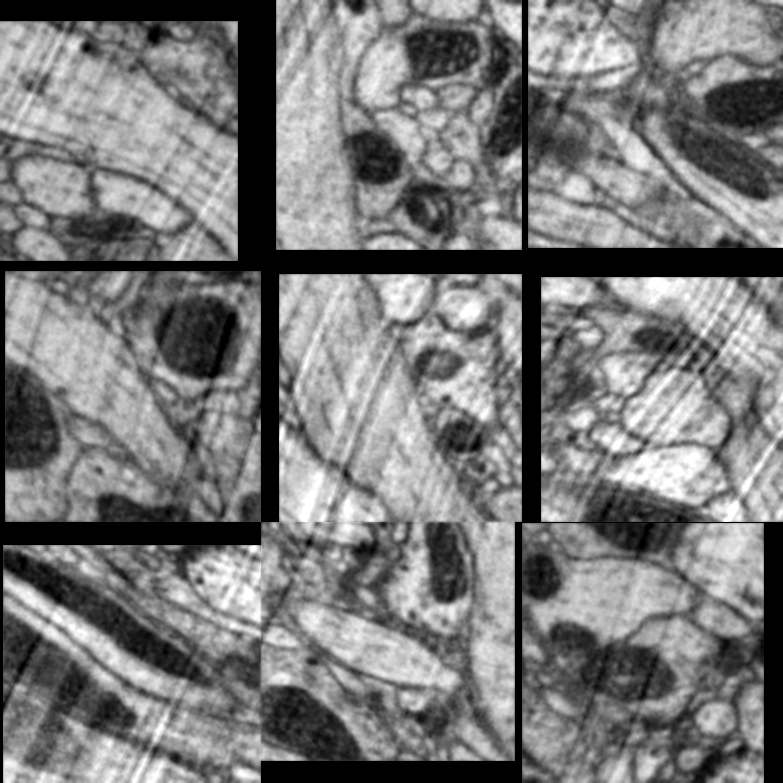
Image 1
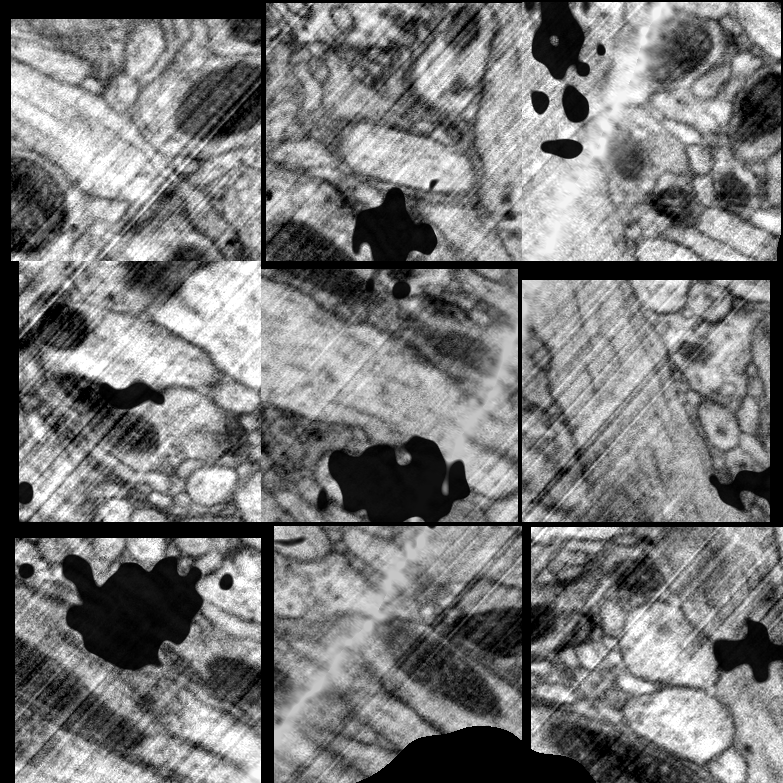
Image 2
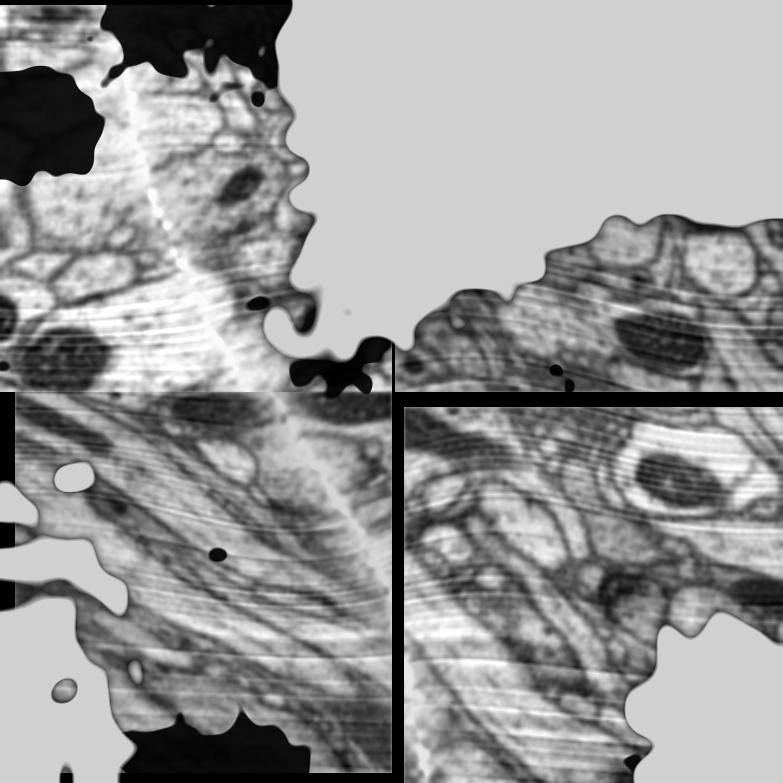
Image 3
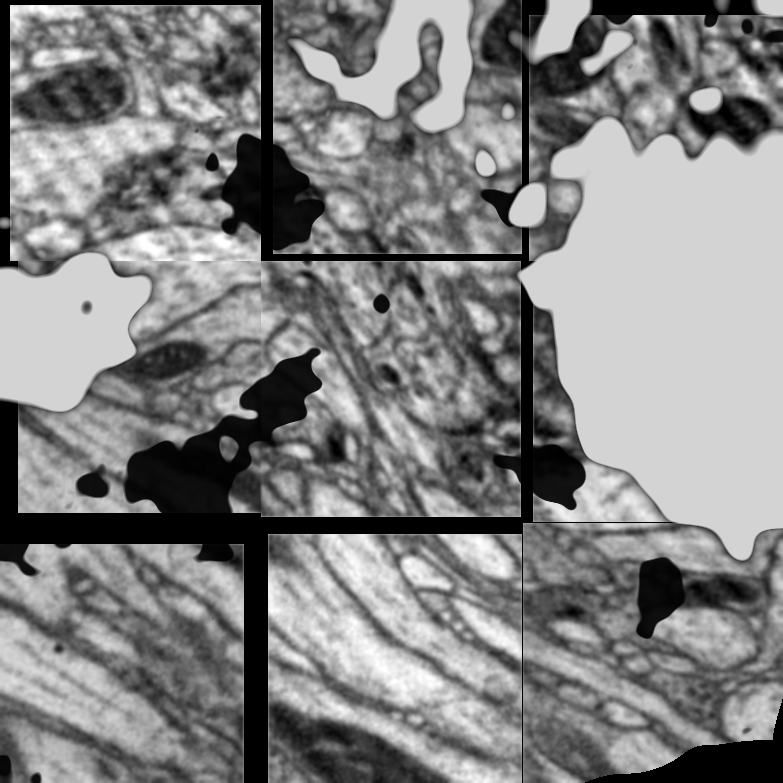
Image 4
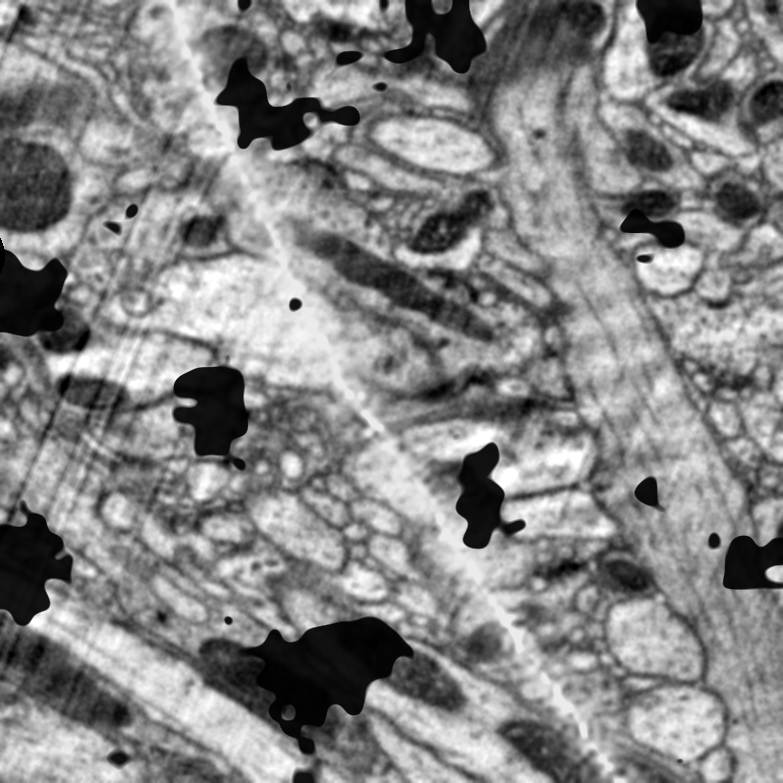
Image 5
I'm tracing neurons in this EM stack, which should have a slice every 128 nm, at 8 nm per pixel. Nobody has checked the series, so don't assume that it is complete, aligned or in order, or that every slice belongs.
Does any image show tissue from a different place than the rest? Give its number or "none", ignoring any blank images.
none

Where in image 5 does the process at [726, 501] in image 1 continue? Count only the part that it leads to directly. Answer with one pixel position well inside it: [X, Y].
[716, 768]

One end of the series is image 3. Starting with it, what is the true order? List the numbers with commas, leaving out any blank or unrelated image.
3, 4, 5, 2, 1

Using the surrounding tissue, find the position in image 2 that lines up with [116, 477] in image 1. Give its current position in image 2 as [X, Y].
[113, 249]

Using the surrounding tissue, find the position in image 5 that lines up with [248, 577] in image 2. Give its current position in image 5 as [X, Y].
[244, 559]

